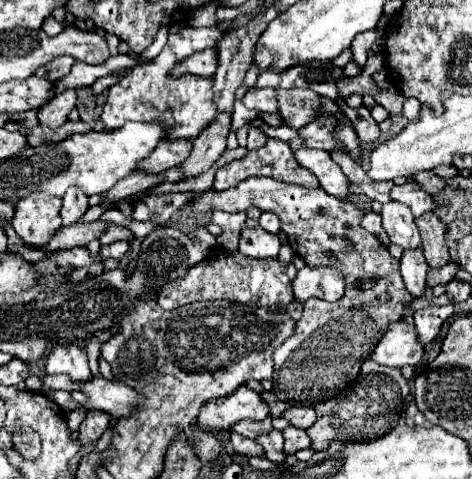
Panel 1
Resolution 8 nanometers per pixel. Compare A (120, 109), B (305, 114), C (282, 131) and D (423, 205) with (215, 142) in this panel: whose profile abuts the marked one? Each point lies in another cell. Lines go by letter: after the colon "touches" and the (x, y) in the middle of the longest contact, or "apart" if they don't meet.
A: touches (205, 127)
B: apart
C: apart
D: apart

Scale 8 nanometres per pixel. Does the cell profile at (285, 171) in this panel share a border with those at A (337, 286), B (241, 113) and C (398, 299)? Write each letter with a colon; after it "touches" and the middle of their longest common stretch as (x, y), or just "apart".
A: apart
B: apart
C: touches (269, 177)

